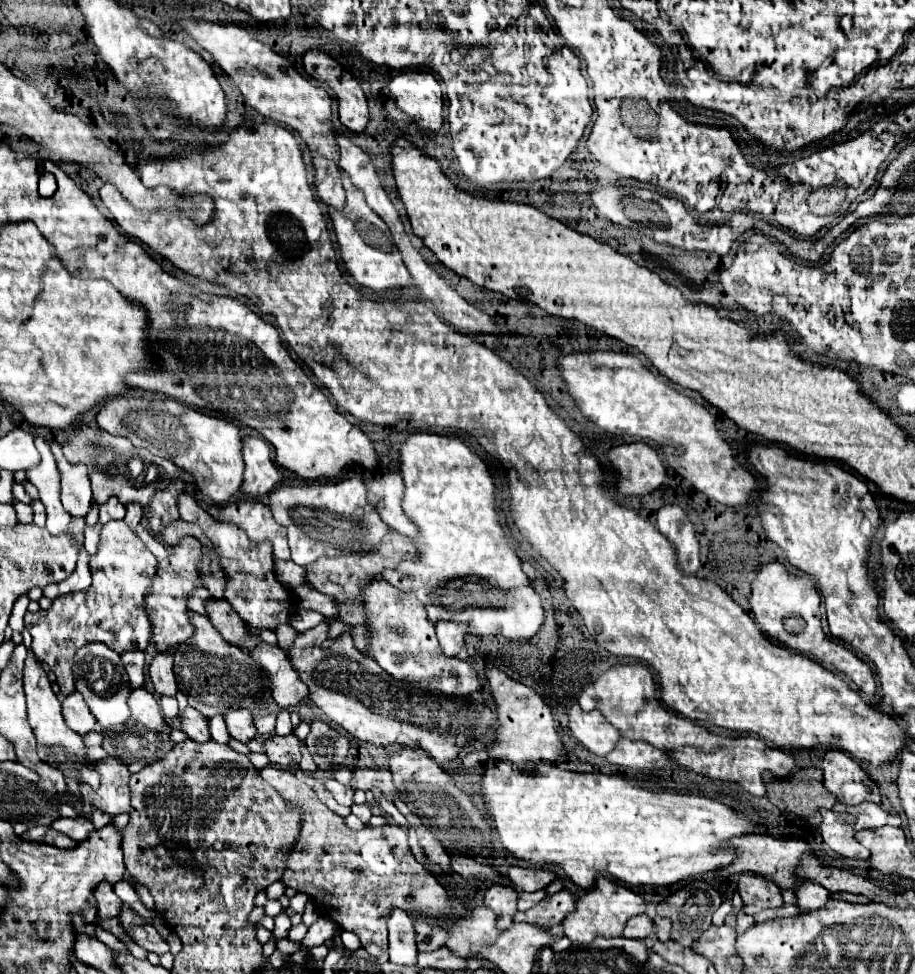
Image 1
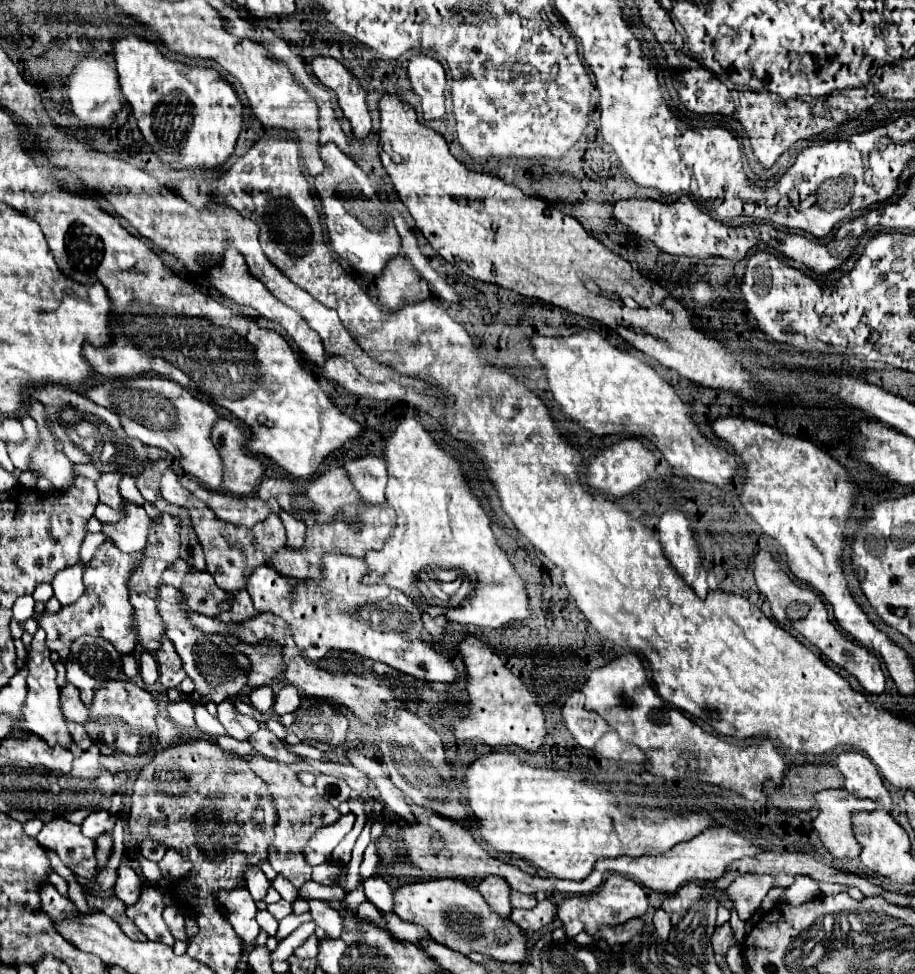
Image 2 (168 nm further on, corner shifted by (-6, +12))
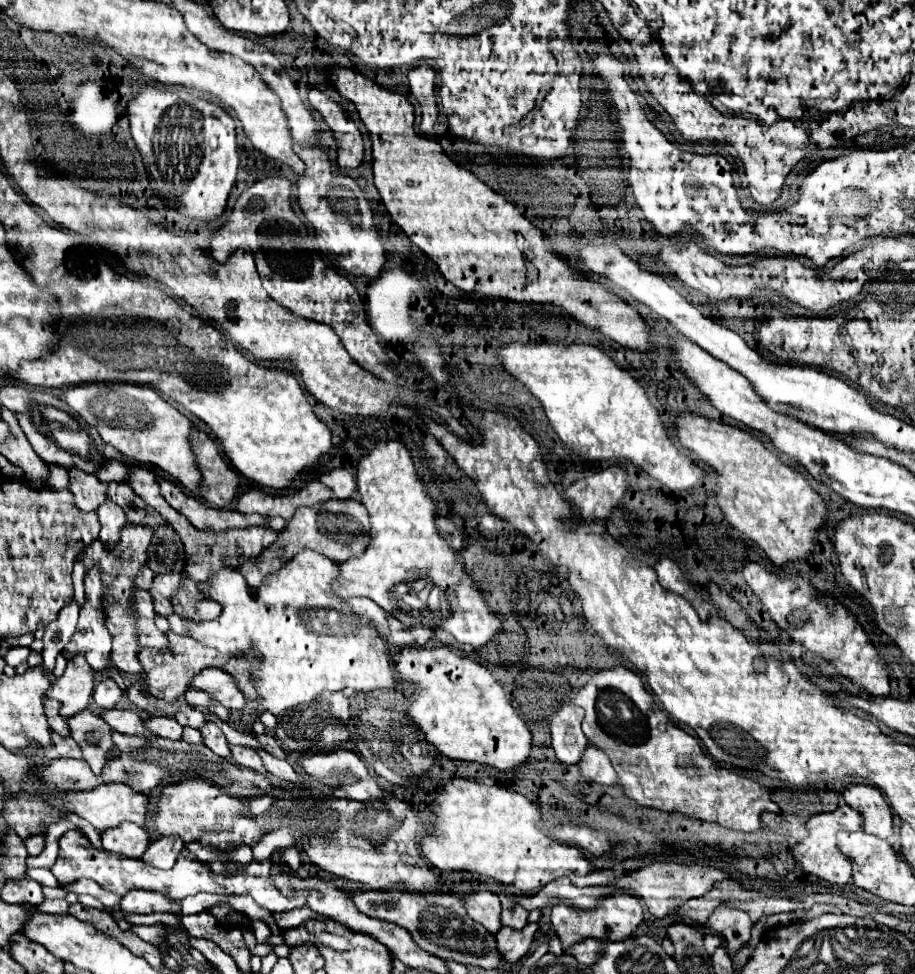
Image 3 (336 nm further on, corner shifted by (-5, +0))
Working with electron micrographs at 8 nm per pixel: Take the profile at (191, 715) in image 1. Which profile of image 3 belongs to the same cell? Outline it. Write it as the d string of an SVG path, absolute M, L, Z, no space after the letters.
M155 716L155 718L149 718L145 722L145 726L161 736L161 738L169 738L169 740L181 740L181 734L183 734L183 726L175 720L175 718L165 718L165 716Z

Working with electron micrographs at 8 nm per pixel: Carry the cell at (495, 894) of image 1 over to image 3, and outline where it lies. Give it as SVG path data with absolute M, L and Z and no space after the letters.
M475 892L465 900L465 908L471 918L481 922L489 932L501 930L501 902L495 892Z

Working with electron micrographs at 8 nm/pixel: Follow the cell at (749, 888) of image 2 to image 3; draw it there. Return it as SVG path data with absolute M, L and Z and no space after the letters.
M723 902L715 908L715 912L705 922L705 926L709 926L711 932L721 934L727 942L729 952L735 954L743 944L747 944L753 924L745 910L733 908L729 902L727 904Z

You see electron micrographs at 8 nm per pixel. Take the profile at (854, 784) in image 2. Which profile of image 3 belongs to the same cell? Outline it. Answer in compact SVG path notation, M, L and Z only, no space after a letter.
M853 784L843 792L845 802L861 812L863 830L877 838L889 838L893 832L893 812L883 794L867 784Z

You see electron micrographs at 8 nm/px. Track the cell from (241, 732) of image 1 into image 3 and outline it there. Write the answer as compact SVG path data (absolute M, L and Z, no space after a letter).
M207 722L203 728L201 728L201 734L203 734L203 742L207 748L211 748L217 756L221 758L231 758L231 750L229 750L229 744L223 736L223 732L219 730L219 726L215 722Z

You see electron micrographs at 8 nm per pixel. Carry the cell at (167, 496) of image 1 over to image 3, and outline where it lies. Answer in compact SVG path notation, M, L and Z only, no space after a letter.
M107 460L107 464L97 472L97 478L103 482L119 482L119 484L129 484L131 476L131 466L119 460Z

